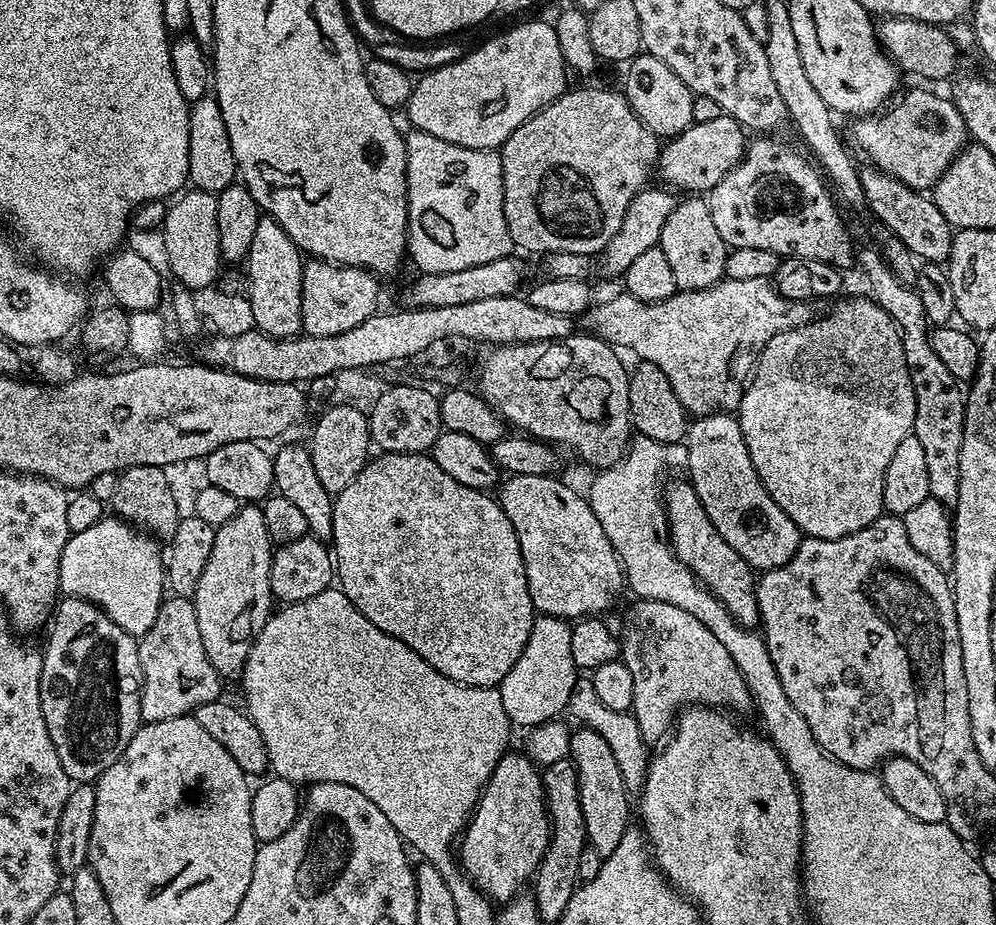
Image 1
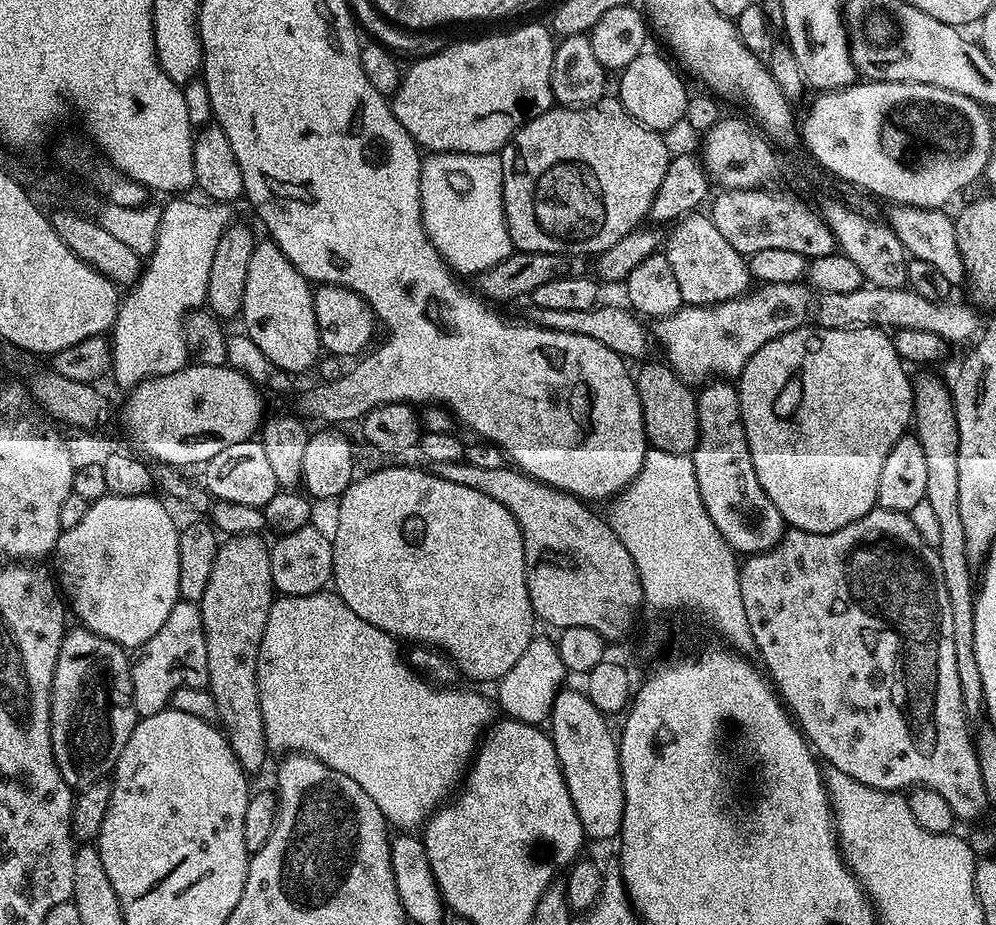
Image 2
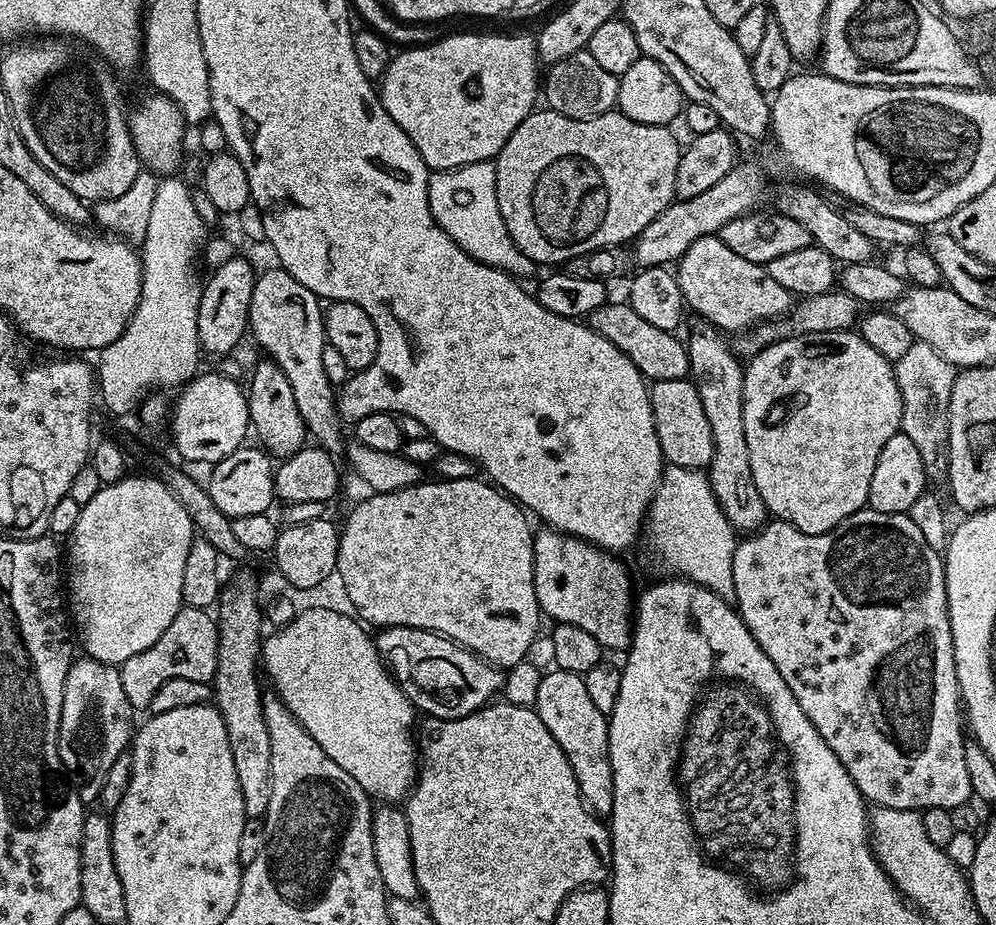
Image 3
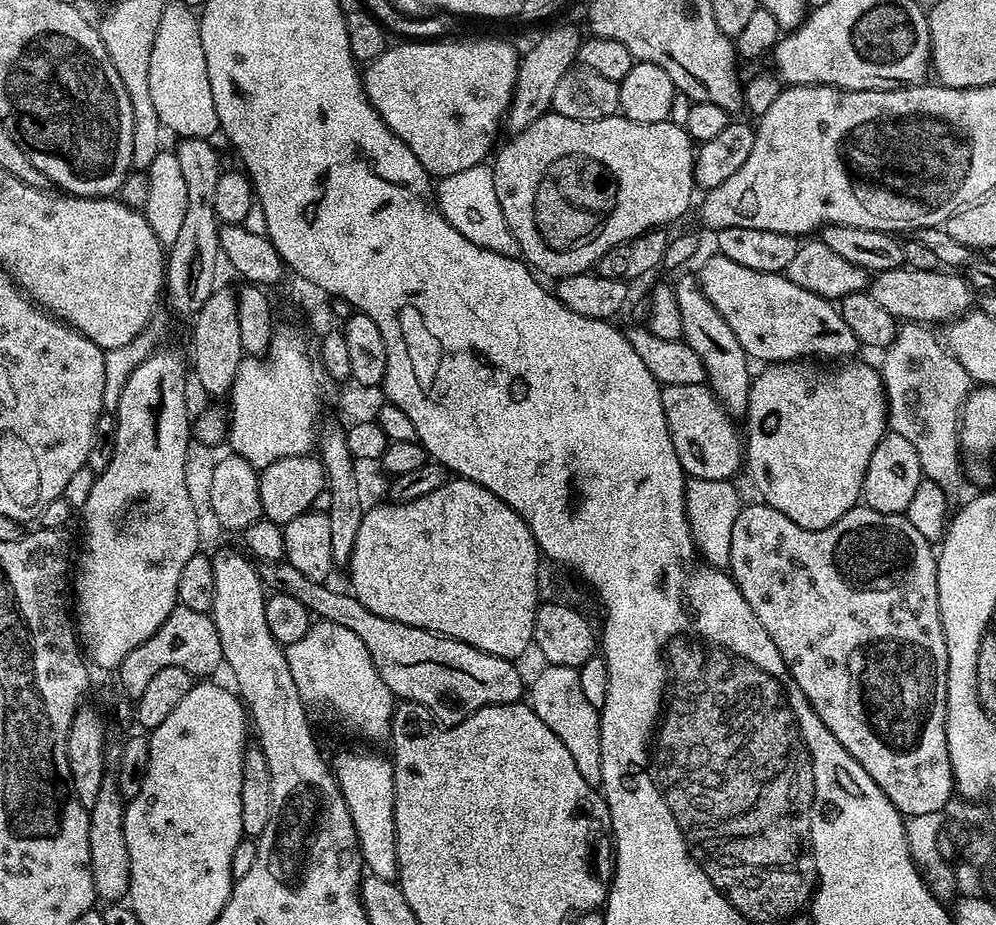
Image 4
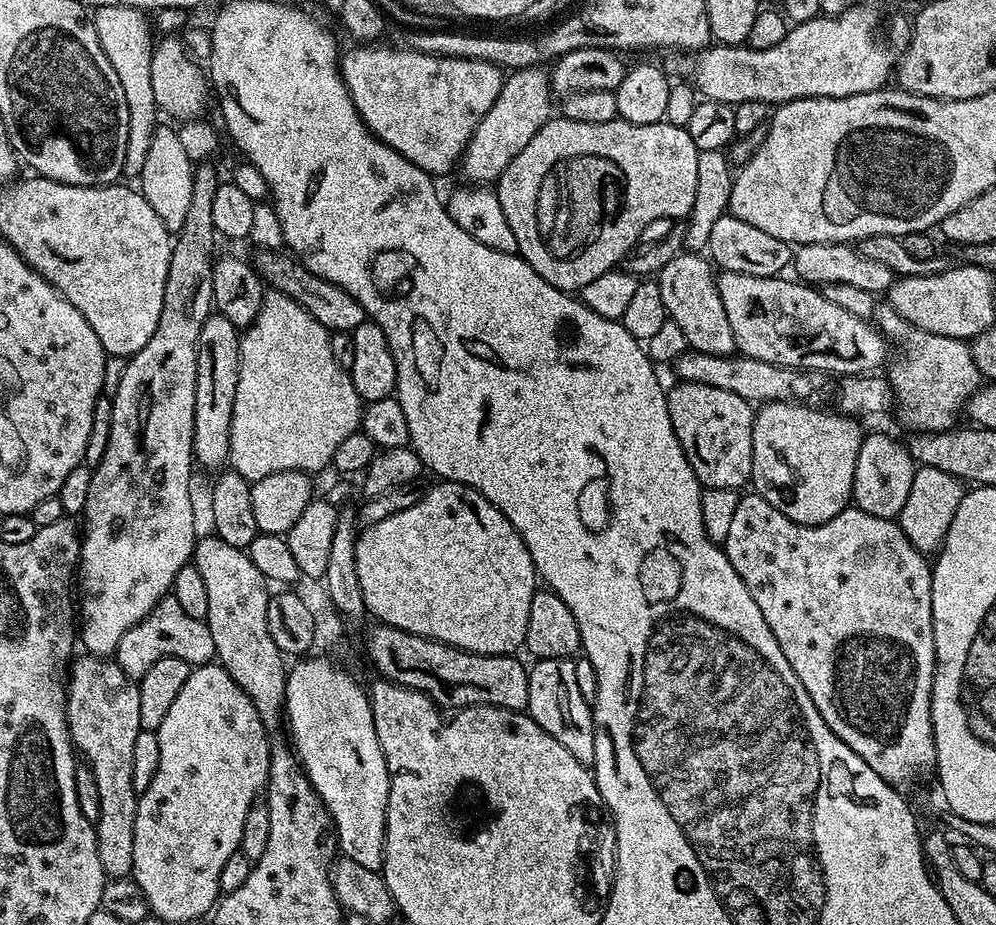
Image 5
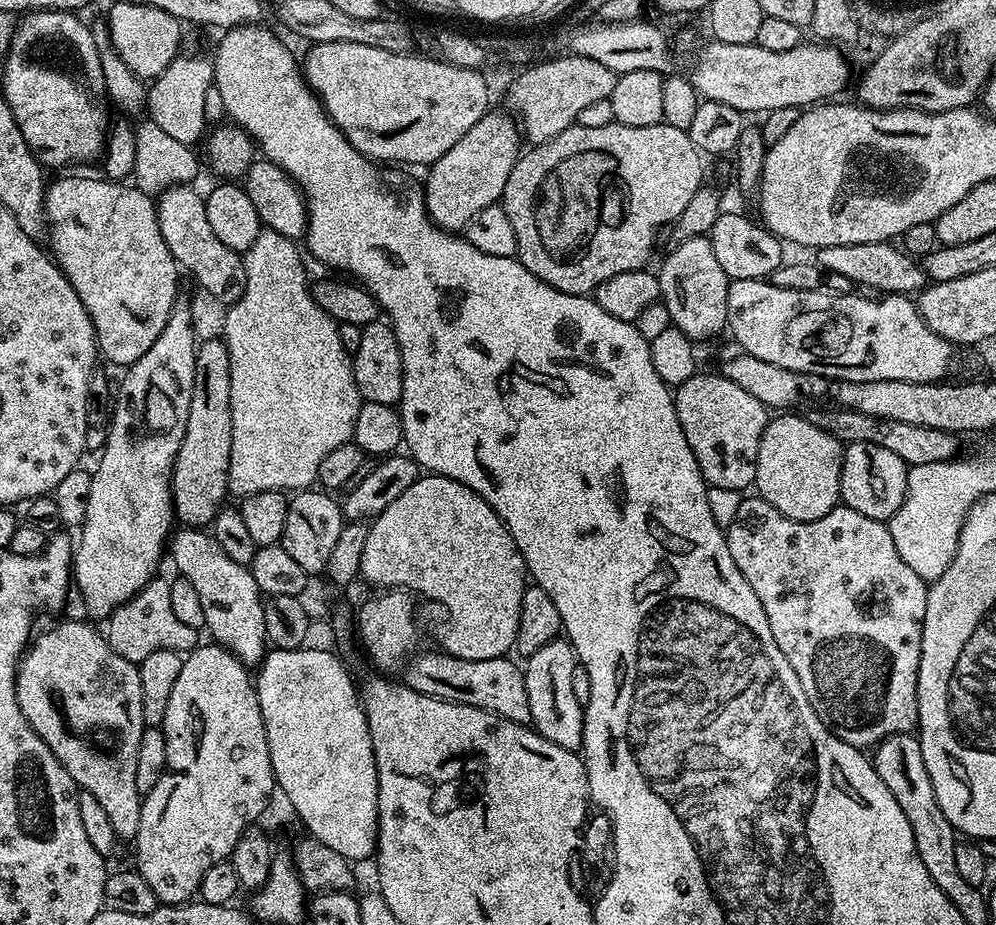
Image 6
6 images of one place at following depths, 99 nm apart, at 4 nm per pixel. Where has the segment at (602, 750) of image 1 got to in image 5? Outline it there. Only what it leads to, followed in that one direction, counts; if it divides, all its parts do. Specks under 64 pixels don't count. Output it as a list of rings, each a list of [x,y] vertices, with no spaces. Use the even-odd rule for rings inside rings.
[[[569,658],[559,660],[536,660],[528,668],[528,681],[530,682],[530,698],[526,709],[529,716],[550,734],[573,758],[589,766],[594,762],[594,718],[592,717],[592,704],[578,690],[578,682],[574,675],[576,660]]]

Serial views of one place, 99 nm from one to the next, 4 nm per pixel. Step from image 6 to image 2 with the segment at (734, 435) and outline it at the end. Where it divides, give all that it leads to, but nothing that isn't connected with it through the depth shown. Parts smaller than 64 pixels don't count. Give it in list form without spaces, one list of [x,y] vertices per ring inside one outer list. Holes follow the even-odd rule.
[[[644,362],[639,365],[640,373],[635,373],[636,389],[638,398],[642,402],[642,418],[644,419],[644,429],[649,445],[658,450],[666,450],[666,454],[689,455],[696,448],[696,443],[700,437],[700,427],[698,426],[698,406],[696,405],[696,392],[685,380],[679,376],[674,369],[669,368],[667,363],[648,364]]]

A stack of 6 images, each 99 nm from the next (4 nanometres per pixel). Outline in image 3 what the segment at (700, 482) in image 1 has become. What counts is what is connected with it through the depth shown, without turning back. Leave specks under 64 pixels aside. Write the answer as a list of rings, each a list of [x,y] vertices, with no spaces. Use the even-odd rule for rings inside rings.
[[[697,319],[695,323],[686,340],[688,367],[694,377],[698,398],[702,398],[702,410],[706,410],[706,418],[710,421],[710,432],[714,434],[714,458],[706,475],[732,527],[737,533],[751,534],[764,527],[770,513],[766,502],[762,502],[762,494],[758,494],[758,486],[754,486],[750,449],[746,447],[746,426],[742,426],[745,365],[733,345],[724,341],[727,339],[719,328],[707,320]]]

